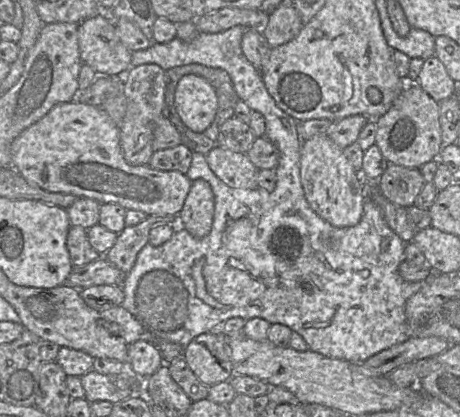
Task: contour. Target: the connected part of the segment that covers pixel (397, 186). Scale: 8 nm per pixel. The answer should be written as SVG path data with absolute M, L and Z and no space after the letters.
M390 163L376 182L381 194L388 201L403 208L413 205L425 184L419 168Z

